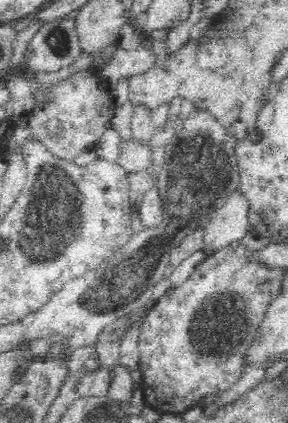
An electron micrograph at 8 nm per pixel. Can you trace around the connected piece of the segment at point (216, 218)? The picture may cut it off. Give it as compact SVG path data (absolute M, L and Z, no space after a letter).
M233 191L228 199L217 205L199 235L203 237L203 247L213 250L228 246L243 238L248 232L247 199Z

